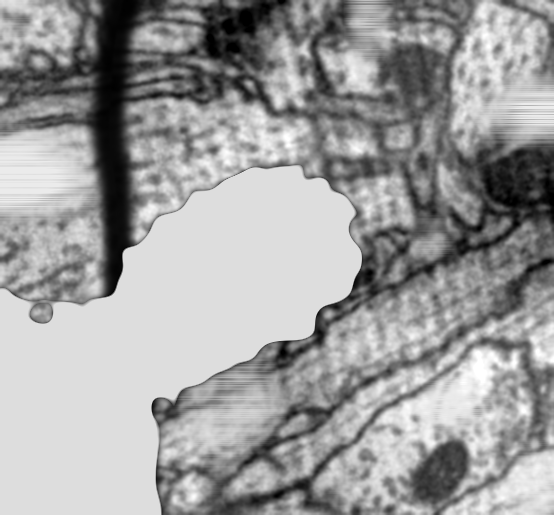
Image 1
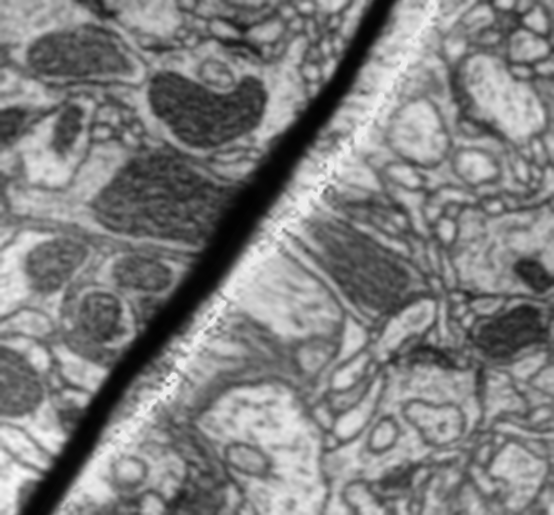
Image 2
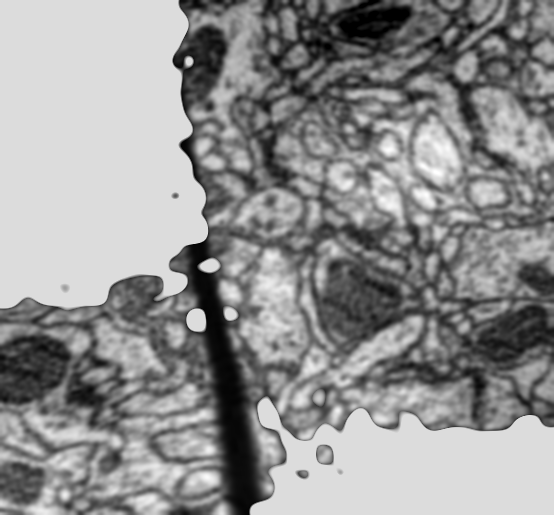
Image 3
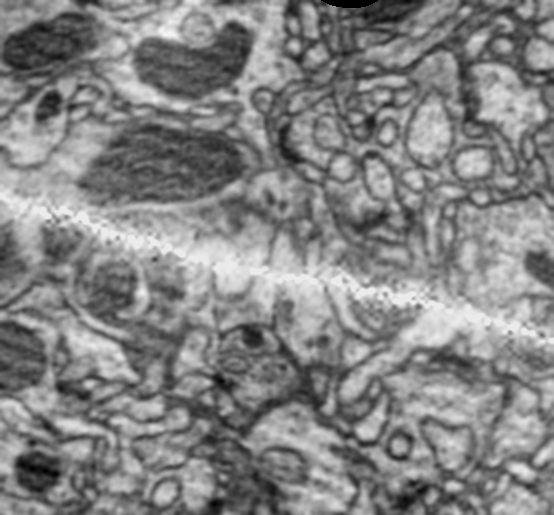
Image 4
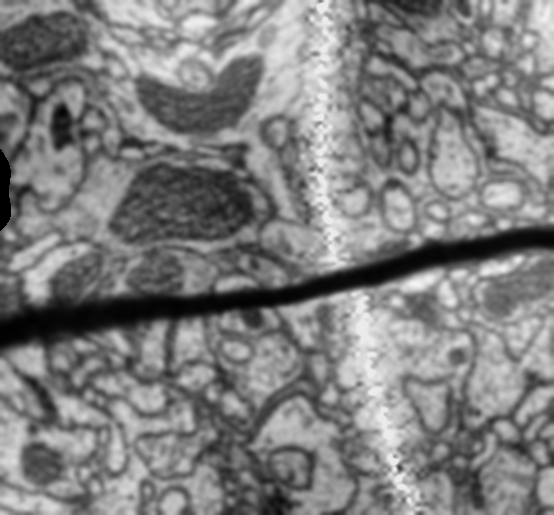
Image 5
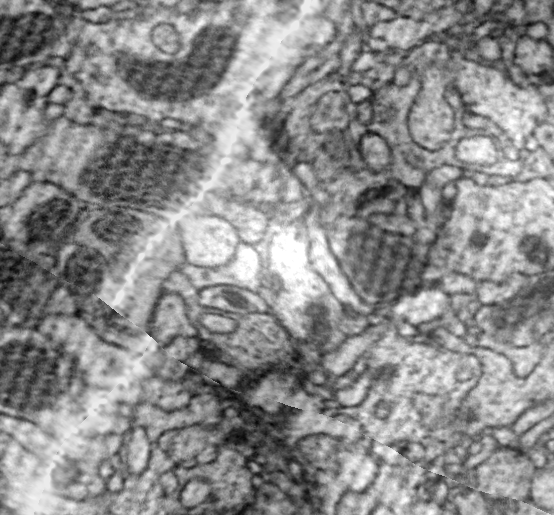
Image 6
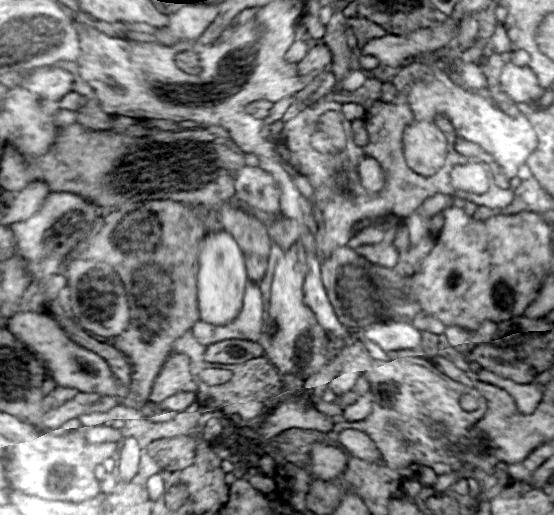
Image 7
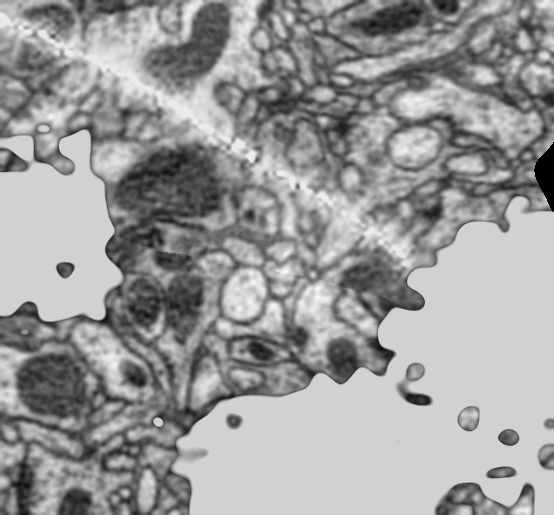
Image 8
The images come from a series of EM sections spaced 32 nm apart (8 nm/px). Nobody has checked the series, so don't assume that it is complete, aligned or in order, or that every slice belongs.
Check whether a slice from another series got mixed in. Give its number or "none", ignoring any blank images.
1

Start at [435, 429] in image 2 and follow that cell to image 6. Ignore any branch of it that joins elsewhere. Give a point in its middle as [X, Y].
[432, 406]

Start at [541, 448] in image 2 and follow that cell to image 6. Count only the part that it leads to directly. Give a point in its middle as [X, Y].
[538, 454]

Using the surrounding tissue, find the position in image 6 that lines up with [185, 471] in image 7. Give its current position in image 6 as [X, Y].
[204, 468]

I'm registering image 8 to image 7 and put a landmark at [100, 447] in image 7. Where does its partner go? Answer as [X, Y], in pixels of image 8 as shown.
[117, 475]

